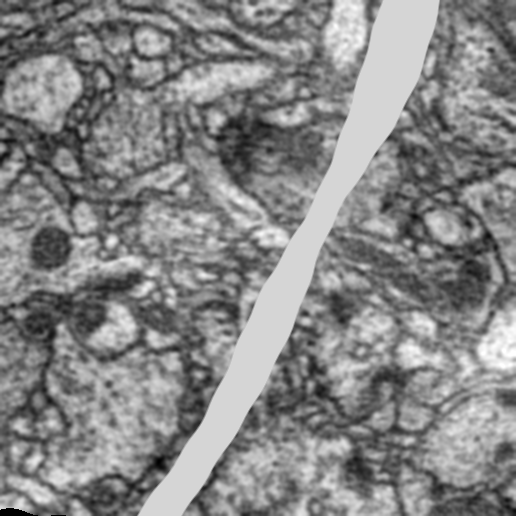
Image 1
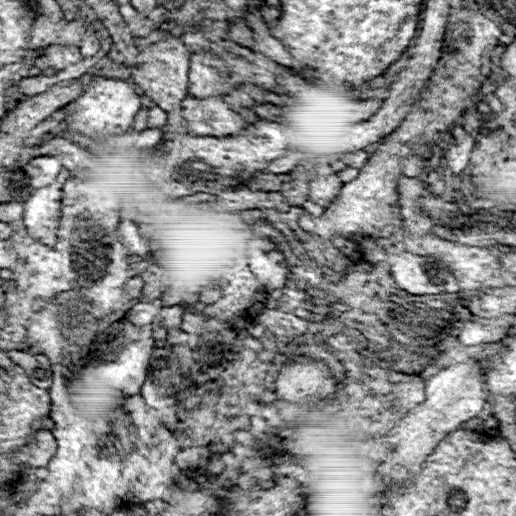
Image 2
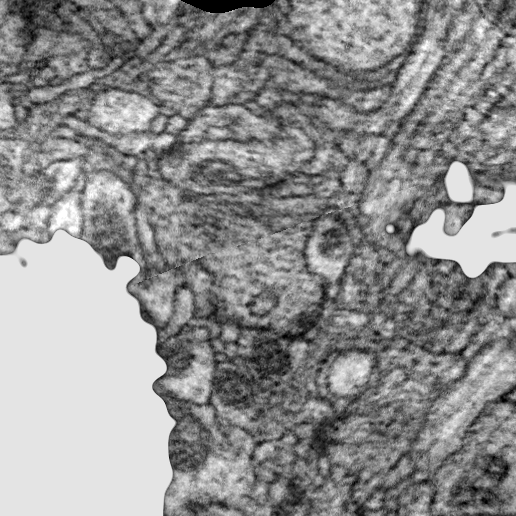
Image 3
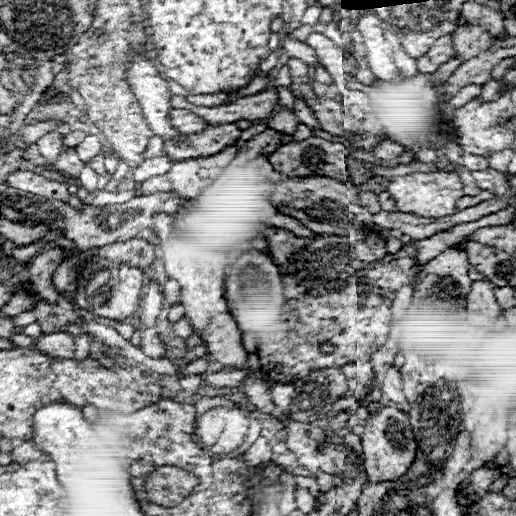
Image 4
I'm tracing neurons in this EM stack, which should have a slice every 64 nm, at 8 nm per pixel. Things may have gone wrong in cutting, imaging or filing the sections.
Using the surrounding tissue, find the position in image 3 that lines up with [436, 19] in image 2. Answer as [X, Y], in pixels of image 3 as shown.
[438, 20]

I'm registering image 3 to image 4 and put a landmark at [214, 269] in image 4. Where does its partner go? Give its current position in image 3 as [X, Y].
[367, 216]

